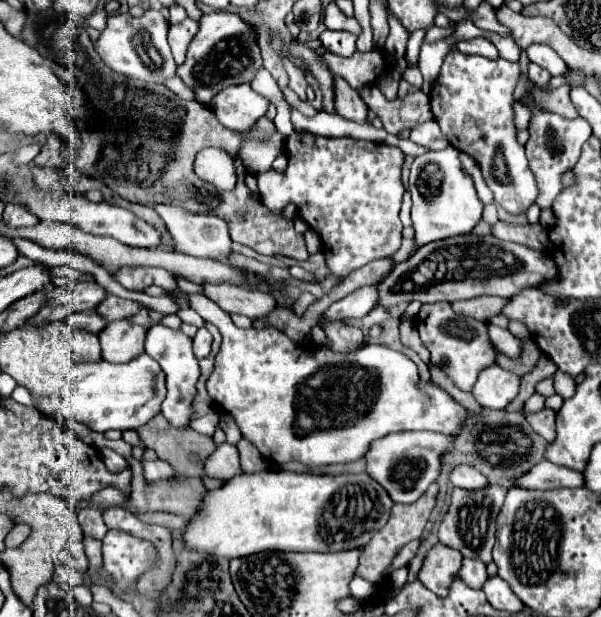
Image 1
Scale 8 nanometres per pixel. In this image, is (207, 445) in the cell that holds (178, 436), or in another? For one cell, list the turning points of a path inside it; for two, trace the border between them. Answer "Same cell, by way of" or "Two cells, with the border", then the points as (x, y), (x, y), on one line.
Same cell, by way of (193, 447)

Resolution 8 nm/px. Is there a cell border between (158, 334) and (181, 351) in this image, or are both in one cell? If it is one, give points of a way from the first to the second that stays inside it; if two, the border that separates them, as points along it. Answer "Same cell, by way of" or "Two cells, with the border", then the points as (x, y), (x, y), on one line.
Same cell, by way of (171, 341)

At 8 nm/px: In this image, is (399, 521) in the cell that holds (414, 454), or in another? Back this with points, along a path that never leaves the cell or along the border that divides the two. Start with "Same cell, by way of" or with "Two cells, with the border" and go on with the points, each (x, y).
Two cells, with the border (394, 504), (408, 505), (415, 503), (435, 482)

